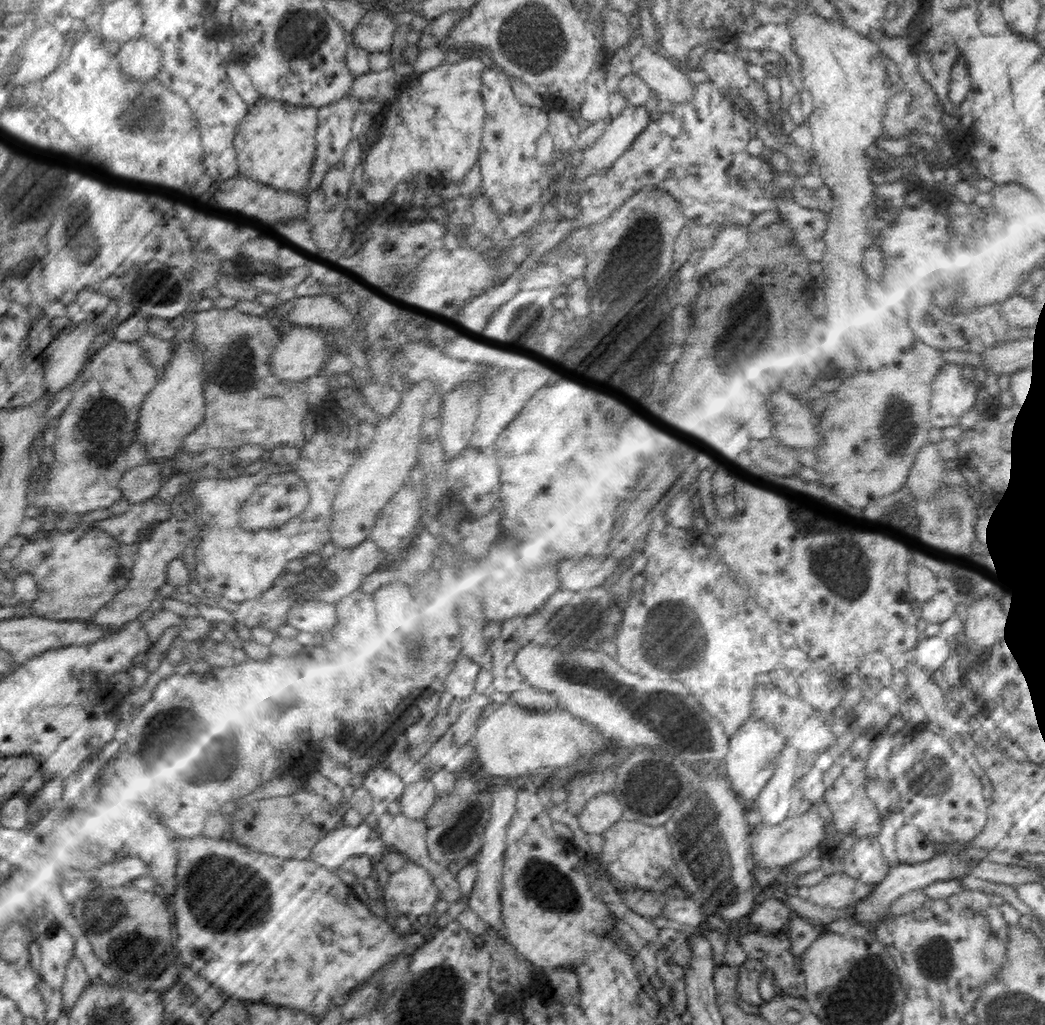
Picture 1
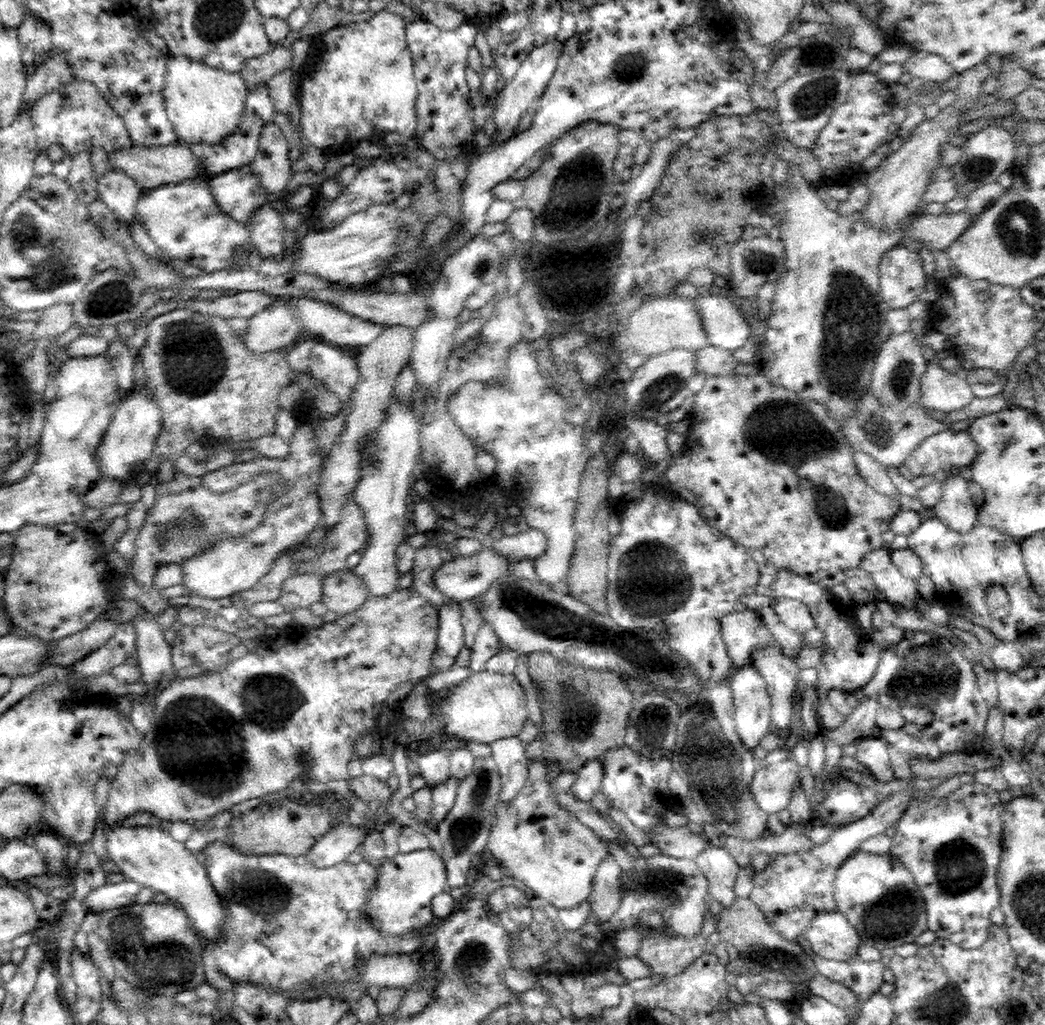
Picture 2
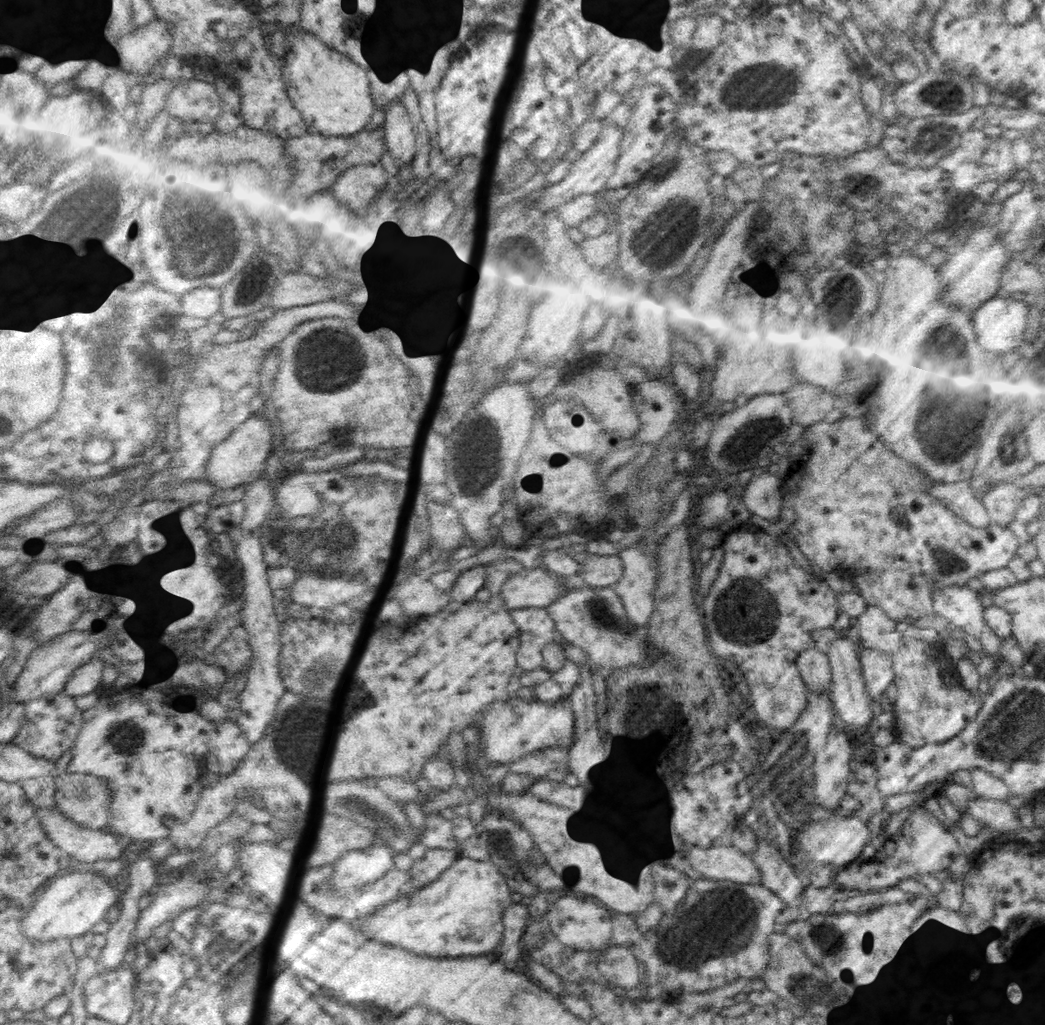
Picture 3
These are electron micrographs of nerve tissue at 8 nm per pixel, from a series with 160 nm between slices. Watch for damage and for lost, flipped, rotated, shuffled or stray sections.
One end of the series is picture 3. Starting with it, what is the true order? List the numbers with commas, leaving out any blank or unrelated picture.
3, 2, 1

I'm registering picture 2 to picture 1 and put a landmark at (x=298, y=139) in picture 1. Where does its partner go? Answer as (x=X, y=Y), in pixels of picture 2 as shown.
(x=232, y=100)

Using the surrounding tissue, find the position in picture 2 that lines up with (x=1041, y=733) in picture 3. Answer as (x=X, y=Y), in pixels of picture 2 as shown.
(x=951, y=680)

